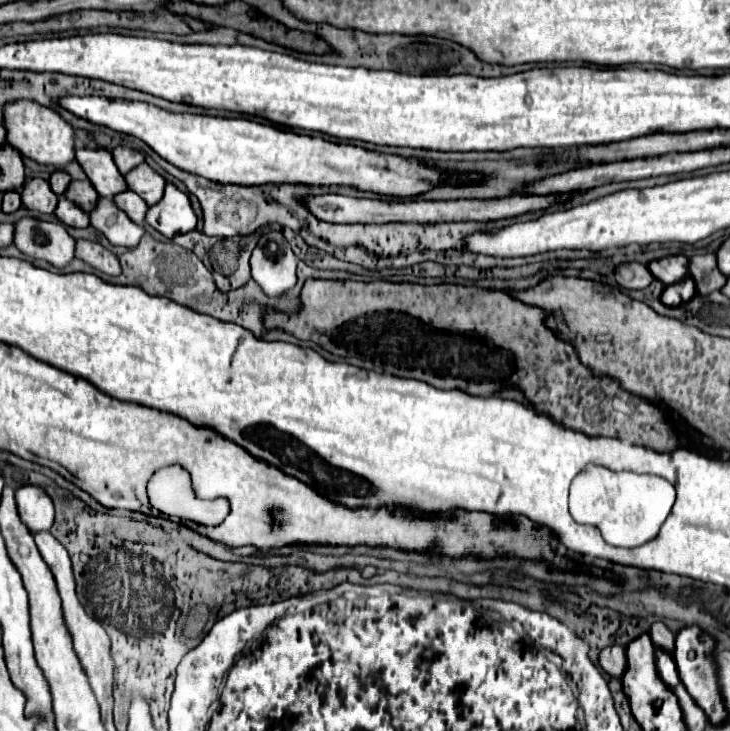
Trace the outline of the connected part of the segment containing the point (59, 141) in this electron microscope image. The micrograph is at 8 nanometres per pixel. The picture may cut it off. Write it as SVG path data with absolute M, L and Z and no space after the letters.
M17 100L13 104L7 104L5 128L7 128L7 144L11 144L23 156L39 164L53 164L55 168L63 168L75 160L75 140L73 140L75 130L53 108L47 108L29 100Z

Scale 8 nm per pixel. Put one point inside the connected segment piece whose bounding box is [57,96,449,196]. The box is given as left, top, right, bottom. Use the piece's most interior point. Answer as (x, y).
(229, 150)

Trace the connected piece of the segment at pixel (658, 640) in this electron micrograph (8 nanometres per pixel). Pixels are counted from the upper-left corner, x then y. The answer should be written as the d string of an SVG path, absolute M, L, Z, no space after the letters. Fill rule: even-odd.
M655 622L653 626L651 626L651 630L649 630L649 634L651 634L651 640L655 642L655 646L661 646L661 648L665 648L667 652L671 652L673 650L673 644L675 644L675 634L663 624L663 622Z

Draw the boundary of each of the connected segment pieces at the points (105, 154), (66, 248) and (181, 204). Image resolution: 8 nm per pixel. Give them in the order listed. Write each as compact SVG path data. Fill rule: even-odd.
M77 150L77 160L99 196L115 198L117 194L127 190L127 182L117 170L109 150Z
M23 218L15 224L15 246L39 260L47 260L55 268L65 268L75 258L75 240L61 224Z
M173 184L165 186L165 196L161 202L149 208L147 224L159 230L167 238L175 238L177 234L185 234L195 230L197 216L191 208L189 196L177 190Z

